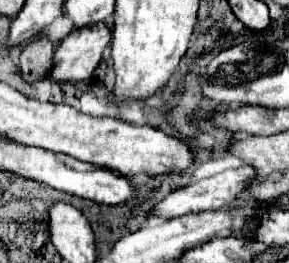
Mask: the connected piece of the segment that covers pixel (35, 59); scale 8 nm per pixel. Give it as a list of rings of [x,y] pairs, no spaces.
[[[48,39],[30,43],[20,55],[22,79],[28,85],[34,85],[34,83],[46,79],[52,71],[52,55],[54,55],[54,45]]]

